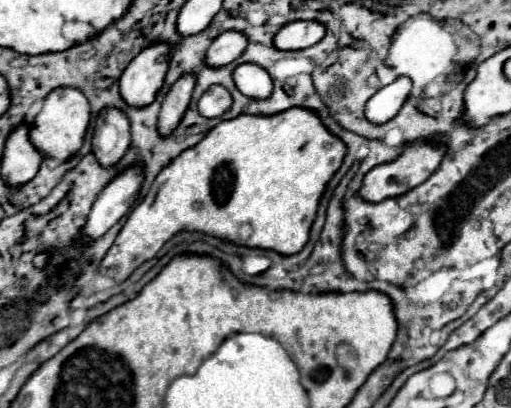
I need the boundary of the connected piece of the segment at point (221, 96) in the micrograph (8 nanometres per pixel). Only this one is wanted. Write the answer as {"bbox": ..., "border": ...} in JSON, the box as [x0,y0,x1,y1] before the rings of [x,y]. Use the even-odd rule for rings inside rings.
{"bbox":[197,86,231,118],"border":[[[211,86],[199,100],[197,104],[201,116],[205,118],[217,118],[223,112],[227,112],[231,108],[231,96],[223,86]]]}

